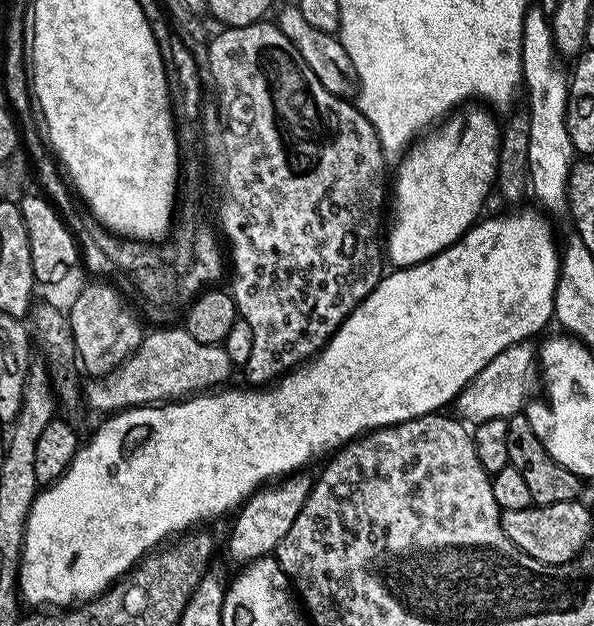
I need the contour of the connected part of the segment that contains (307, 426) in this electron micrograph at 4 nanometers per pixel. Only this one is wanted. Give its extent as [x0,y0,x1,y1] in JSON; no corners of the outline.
[18,212,561,610]

